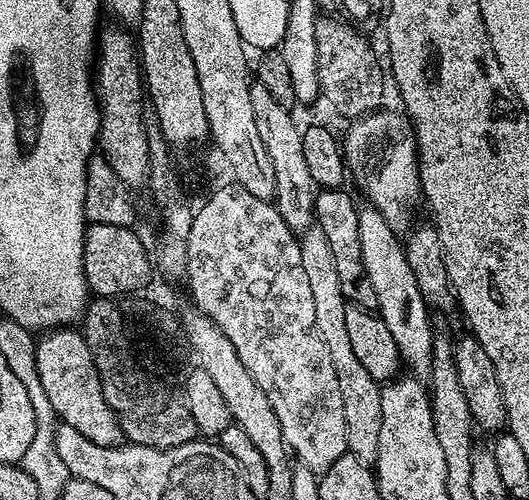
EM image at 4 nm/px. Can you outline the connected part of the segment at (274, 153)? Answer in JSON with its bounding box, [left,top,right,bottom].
[250,81,319,232]

